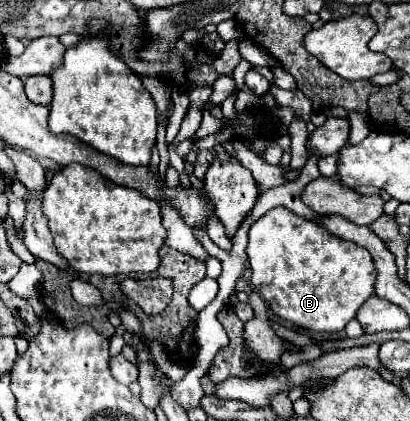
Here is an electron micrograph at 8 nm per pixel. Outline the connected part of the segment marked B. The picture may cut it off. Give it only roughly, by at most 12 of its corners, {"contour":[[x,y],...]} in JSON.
{"contour":[[285,207],[251,225],[251,285],[281,321],[341,331],[365,249]]}

